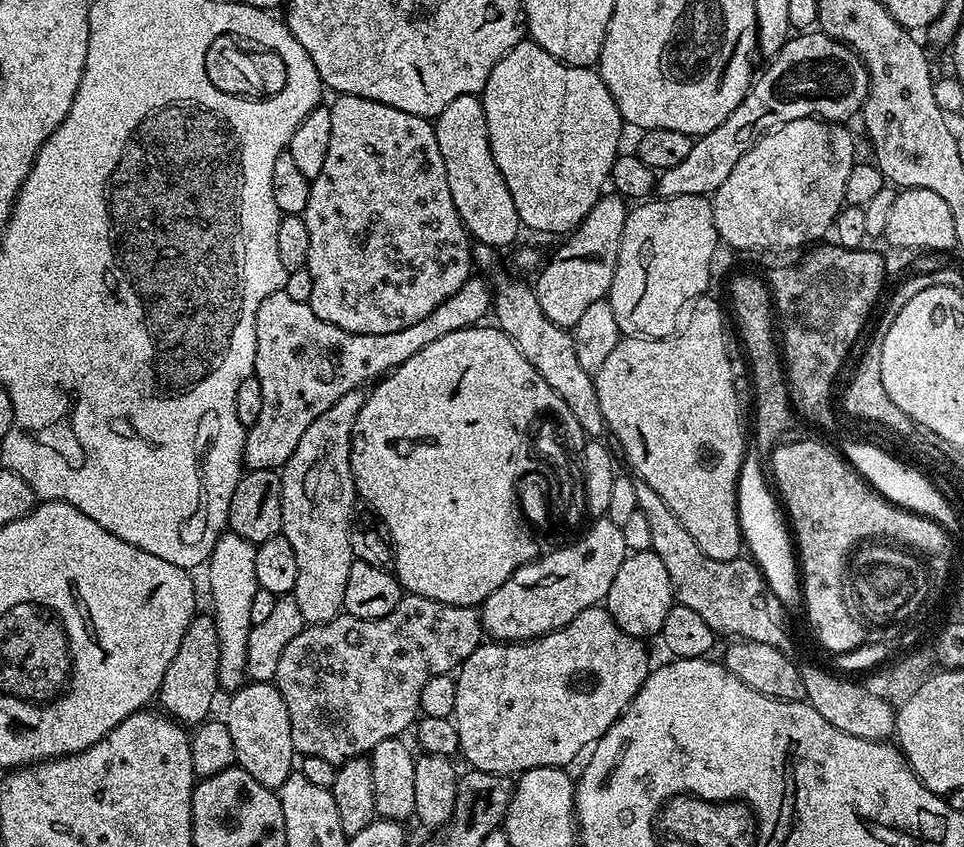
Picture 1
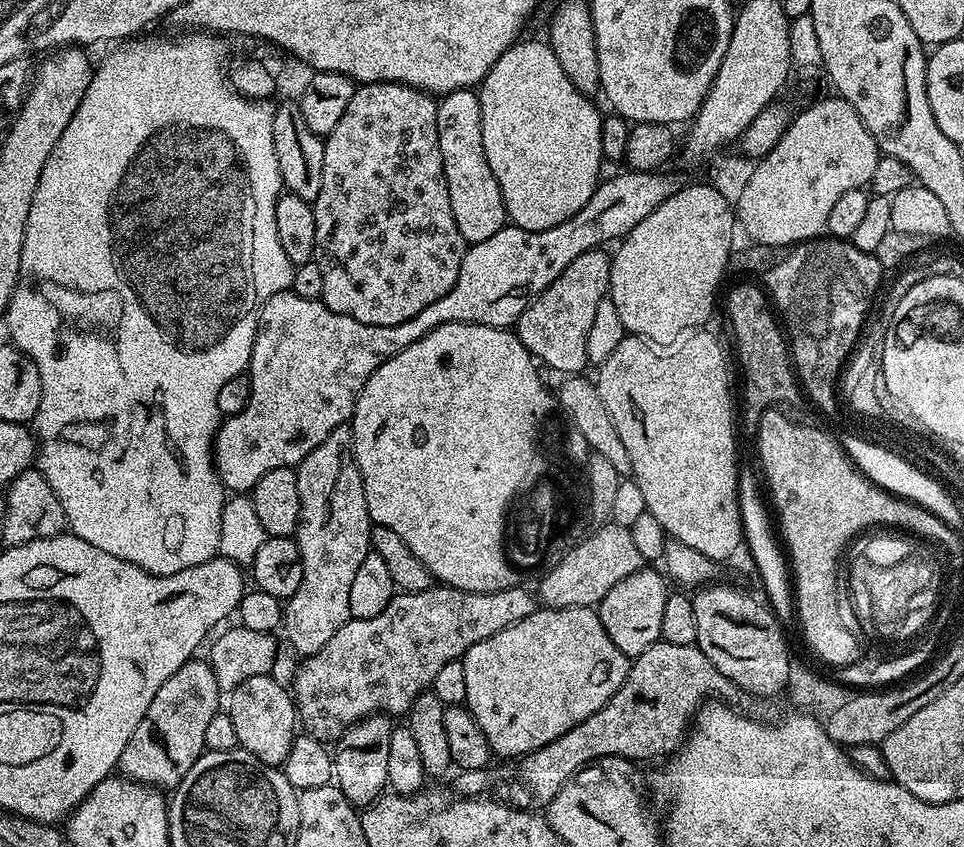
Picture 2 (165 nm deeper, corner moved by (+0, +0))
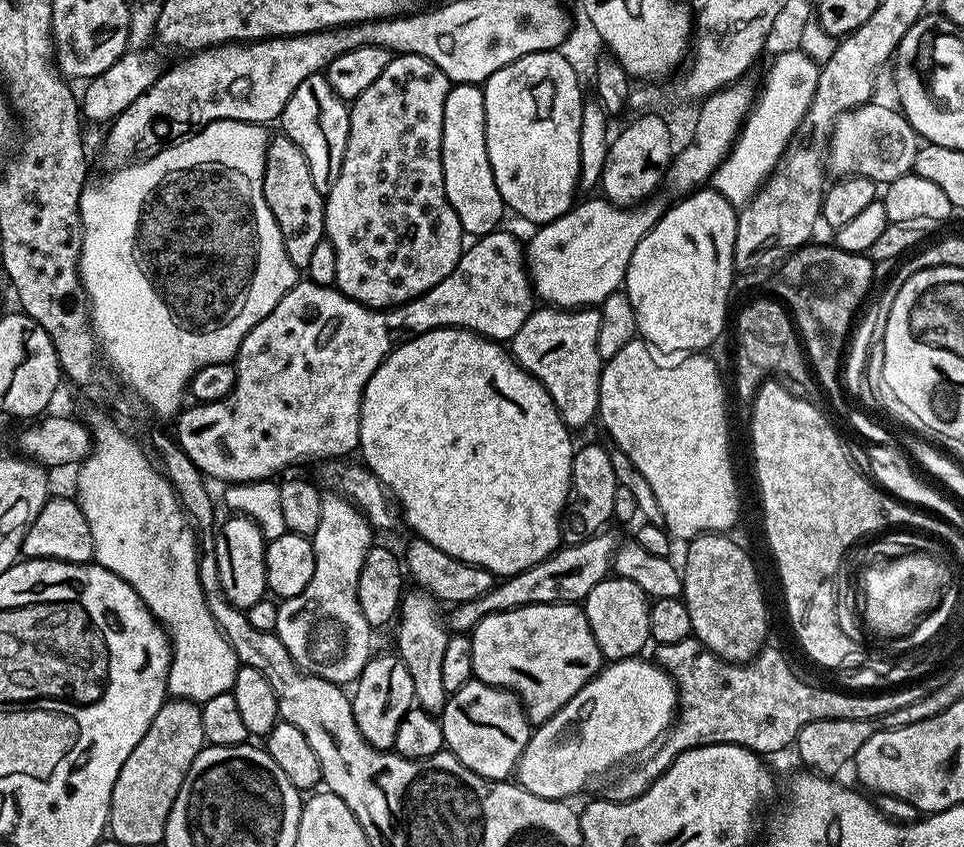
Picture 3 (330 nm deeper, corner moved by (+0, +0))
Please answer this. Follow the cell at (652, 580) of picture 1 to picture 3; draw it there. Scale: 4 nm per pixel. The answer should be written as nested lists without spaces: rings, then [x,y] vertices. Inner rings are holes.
[[[609,575],[598,582],[598,586],[590,590],[590,594],[586,594],[582,607],[605,661],[631,660],[639,657],[644,647],[649,647],[652,605],[642,586],[634,586],[634,582],[621,576]]]

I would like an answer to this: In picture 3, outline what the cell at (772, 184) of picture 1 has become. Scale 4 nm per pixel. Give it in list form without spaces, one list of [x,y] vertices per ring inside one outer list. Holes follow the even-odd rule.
[[[876,103],[863,104],[836,119],[828,137],[826,164],[831,171],[832,168],[836,171],[837,177],[855,174],[887,186],[912,172],[918,137],[903,112]]]

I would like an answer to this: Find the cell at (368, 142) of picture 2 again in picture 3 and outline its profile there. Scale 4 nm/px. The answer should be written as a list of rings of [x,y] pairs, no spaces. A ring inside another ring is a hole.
[[[412,53],[393,55],[392,61],[362,90],[362,94],[351,101],[348,117],[350,118],[350,134],[346,138],[346,154],[342,158],[342,170],[338,174],[338,182],[334,182],[332,189],[325,195],[324,209],[326,210],[326,226],[324,234],[334,246],[334,255],[338,274],[336,275],[335,288],[346,298],[350,298],[359,304],[365,304],[368,308],[387,310],[398,308],[401,304],[408,304],[414,298],[426,294],[446,274],[458,266],[460,256],[466,247],[466,233],[458,222],[458,214],[454,214],[454,206],[446,198],[446,186],[442,178],[442,122],[444,121],[444,107],[446,106],[446,94],[450,83],[446,74],[424,57],[415,56]]]

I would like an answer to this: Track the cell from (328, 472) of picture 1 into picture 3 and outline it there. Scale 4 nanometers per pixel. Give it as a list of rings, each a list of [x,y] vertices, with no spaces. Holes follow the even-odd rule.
[[[322,495],[322,519],[318,522],[318,530],[314,530],[310,537],[314,546],[314,578],[310,578],[310,586],[306,586],[302,594],[279,601],[275,633],[301,672],[328,680],[331,684],[348,686],[359,678],[374,655],[374,629],[366,622],[362,606],[358,606],[358,574],[362,574],[362,562],[366,562],[366,554],[374,546],[374,529],[360,509],[345,496],[331,495]]]

